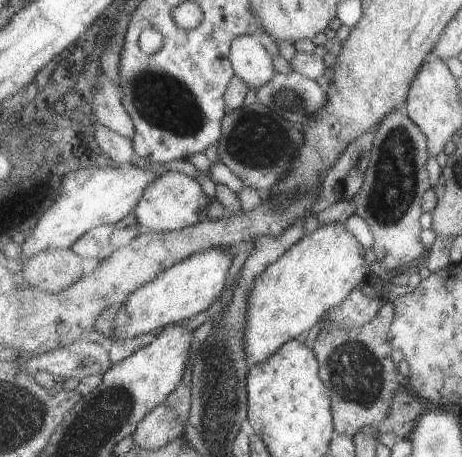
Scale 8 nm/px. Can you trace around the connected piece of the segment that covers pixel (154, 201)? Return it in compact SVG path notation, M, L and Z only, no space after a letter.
M168 171L159 175L153 184L149 184L134 211L141 229L174 232L208 220L209 201L195 178L183 172Z

